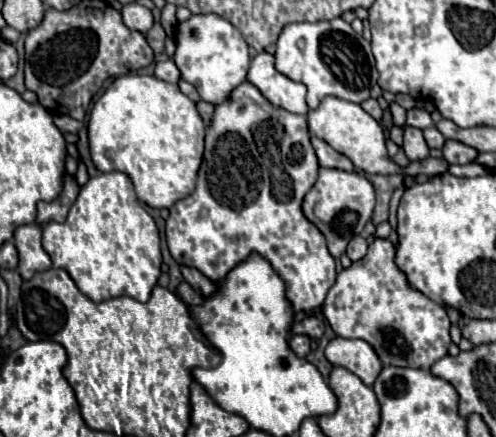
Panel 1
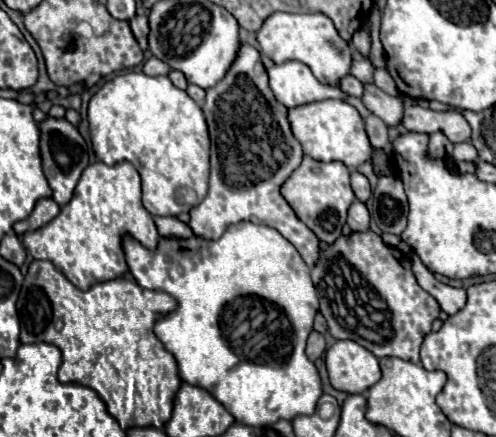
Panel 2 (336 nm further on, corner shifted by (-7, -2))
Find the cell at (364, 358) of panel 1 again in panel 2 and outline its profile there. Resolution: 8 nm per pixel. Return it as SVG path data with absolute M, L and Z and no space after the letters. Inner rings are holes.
M336 340L326 352L330 384L348 394L362 394L380 380L378 358L352 340Z

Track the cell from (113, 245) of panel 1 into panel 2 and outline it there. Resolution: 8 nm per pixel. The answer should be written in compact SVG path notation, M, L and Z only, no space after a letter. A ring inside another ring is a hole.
M96 162L96 164L90 164L82 172L72 200L66 206L62 206L60 214L52 222L48 222L44 228L40 228L36 232L26 232L22 236L22 242L24 242L26 250L36 260L50 260L76 288L90 290L98 282L116 280L128 272L126 254L122 248L124 238L132 238L148 250L156 250L158 240L160 240L160 234L158 234L158 228L154 224L152 214L142 206L140 174L128 162L120 162L116 166L106 166L104 162Z

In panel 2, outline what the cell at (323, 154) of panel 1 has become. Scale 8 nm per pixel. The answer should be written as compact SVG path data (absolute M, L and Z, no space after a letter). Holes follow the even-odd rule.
M352 170L352 172L350 172L350 180L352 180L352 190L354 190L356 198L362 200L362 202L366 202L368 196L372 194L372 188L370 188L368 178L366 178L364 174L360 174L358 170Z

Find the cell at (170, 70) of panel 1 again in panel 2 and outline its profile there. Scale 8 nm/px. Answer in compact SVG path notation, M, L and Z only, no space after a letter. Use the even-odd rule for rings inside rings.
M150 58L150 60L146 60L144 62L144 74L148 74L148 76L168 76L170 74L170 66L168 64L164 64L162 60L158 60L158 58Z

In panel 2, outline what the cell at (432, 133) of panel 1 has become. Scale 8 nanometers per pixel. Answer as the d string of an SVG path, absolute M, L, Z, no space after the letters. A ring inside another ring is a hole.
M460 142L454 146L454 160L466 160L466 162L474 162L478 160L476 156L476 148L470 142Z

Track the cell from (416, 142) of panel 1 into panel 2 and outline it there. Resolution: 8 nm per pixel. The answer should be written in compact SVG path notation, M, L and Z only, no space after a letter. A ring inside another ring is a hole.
M366 84L362 102L372 114L382 118L388 128L396 128L402 124L404 102L400 96L390 96L390 94L382 92L380 88L376 88L374 84Z

